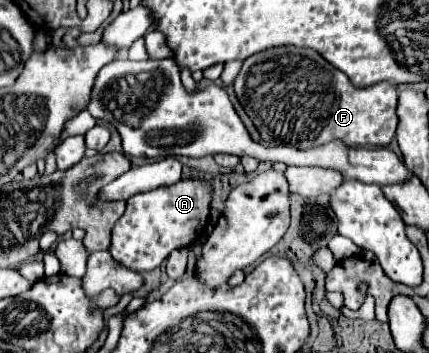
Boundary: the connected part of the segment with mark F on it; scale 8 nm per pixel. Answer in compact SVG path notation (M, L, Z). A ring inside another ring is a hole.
M274 47L248 57L234 81L234 91L244 111L260 131L262 141L270 145L290 145L296 149L312 149L334 139L350 147L386 147L396 135L398 91L390 83L374 83L370 87L354 87L346 73L332 67L314 49Z

